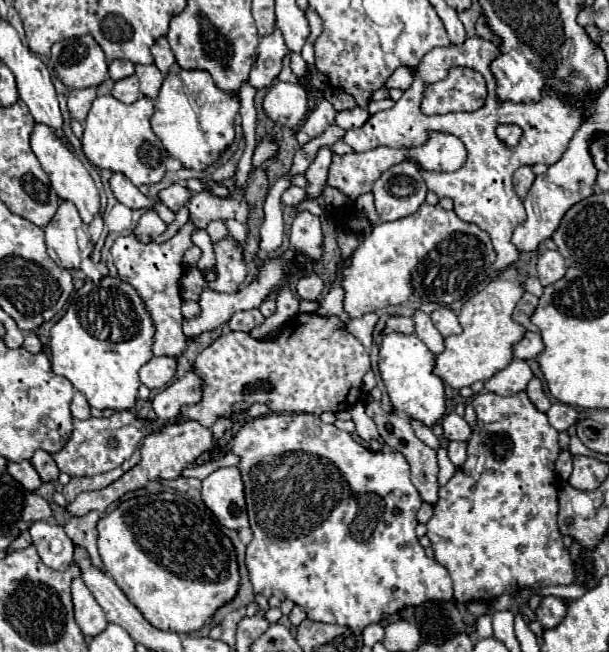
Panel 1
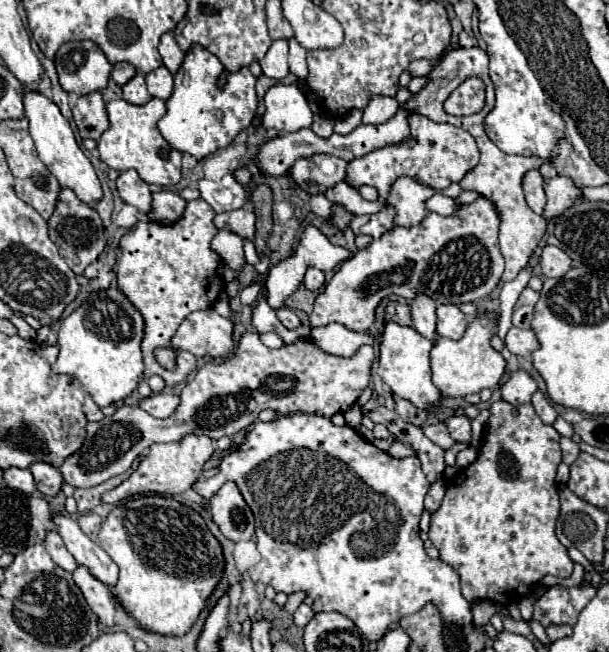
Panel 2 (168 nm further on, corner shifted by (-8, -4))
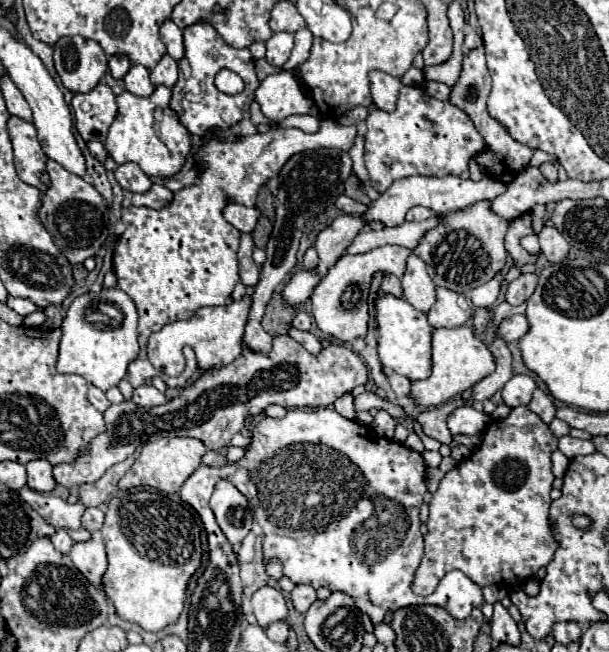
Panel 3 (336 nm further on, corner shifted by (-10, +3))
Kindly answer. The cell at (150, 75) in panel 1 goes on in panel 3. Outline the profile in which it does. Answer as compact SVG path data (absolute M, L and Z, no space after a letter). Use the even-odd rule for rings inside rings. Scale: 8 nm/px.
M163 55L163 59L151 69L151 83L173 87L177 83L177 61L169 55Z

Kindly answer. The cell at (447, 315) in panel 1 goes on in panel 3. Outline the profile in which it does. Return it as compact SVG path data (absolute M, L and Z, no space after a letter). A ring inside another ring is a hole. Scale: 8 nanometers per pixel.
M437 289L437 303L431 307L427 319L429 325L439 327L461 327L465 325L473 315L473 303L461 293L449 291L449 289Z

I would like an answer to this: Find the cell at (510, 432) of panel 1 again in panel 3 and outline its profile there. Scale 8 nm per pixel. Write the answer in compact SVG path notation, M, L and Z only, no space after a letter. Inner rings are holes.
M527 405L513 407L511 413L509 413L509 417L505 417L505 419L501 419L501 421L495 421L493 425L495 425L497 429L487 429L487 431L483 433L481 445L479 445L467 459L463 459L455 469L451 469L451 471L441 479L439 489L433 493L433 499L431 499L431 503L429 503L429 521L427 521L429 533L425 535L425 557L423 557L421 565L419 565L419 569L417 569L417 573L415 573L415 581L413 581L413 591L415 591L417 595L431 595L431 593L435 591L435 587L437 587L437 581L439 581L445 573L449 573L449 571L453 571L453 569L459 569L461 573L465 573L465 575L467 575L473 583L477 583L479 587L499 585L499 587L505 587L507 591L519 589L519 587L523 587L525 581L533 579L535 573L537 573L541 567L549 565L549 561L553 559L553 553L559 549L559 543L555 541L555 537L553 537L553 533L551 533L551 527L549 527L549 505L551 505L549 493L551 493L553 479L555 479L555 477L553 477L553 471L551 471L551 455L553 455L553 451L557 451L557 437L551 433L549 425L545 425L545 423L541 421L541 417L539 417L537 413L533 413Z

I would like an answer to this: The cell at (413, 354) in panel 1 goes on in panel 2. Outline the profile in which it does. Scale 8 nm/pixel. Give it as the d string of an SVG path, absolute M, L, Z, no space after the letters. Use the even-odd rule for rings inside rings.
M387 322L381 334L381 356L377 374L383 378L385 384L389 384L395 396L403 396L421 410L429 410L441 398L439 390L431 382L431 368L429 368L431 346L433 340L421 336L415 328L401 326L397 322Z

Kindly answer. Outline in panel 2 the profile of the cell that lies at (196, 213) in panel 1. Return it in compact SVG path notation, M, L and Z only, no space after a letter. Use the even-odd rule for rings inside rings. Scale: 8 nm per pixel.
M241 208L241 210L233 210L233 212L223 212L215 216L215 226L219 230L229 230L245 240L251 240L255 234L256 216L253 212Z

